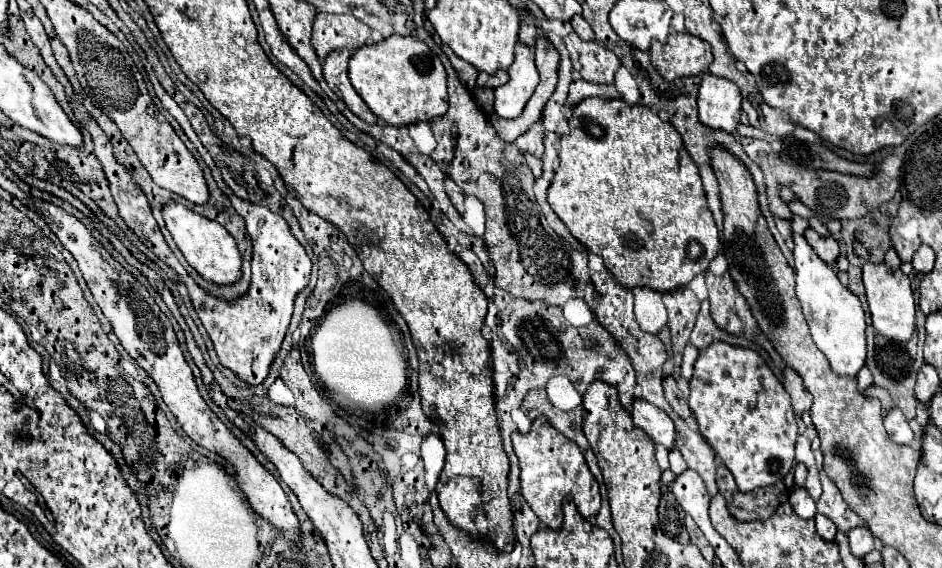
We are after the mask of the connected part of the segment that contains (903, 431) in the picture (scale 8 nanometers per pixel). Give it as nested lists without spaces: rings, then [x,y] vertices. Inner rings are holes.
[[[891,408],[889,414],[883,418],[885,430],[889,434],[889,438],[897,444],[911,444],[913,440],[913,432],[907,424],[907,418],[903,416],[903,412],[899,408]]]

